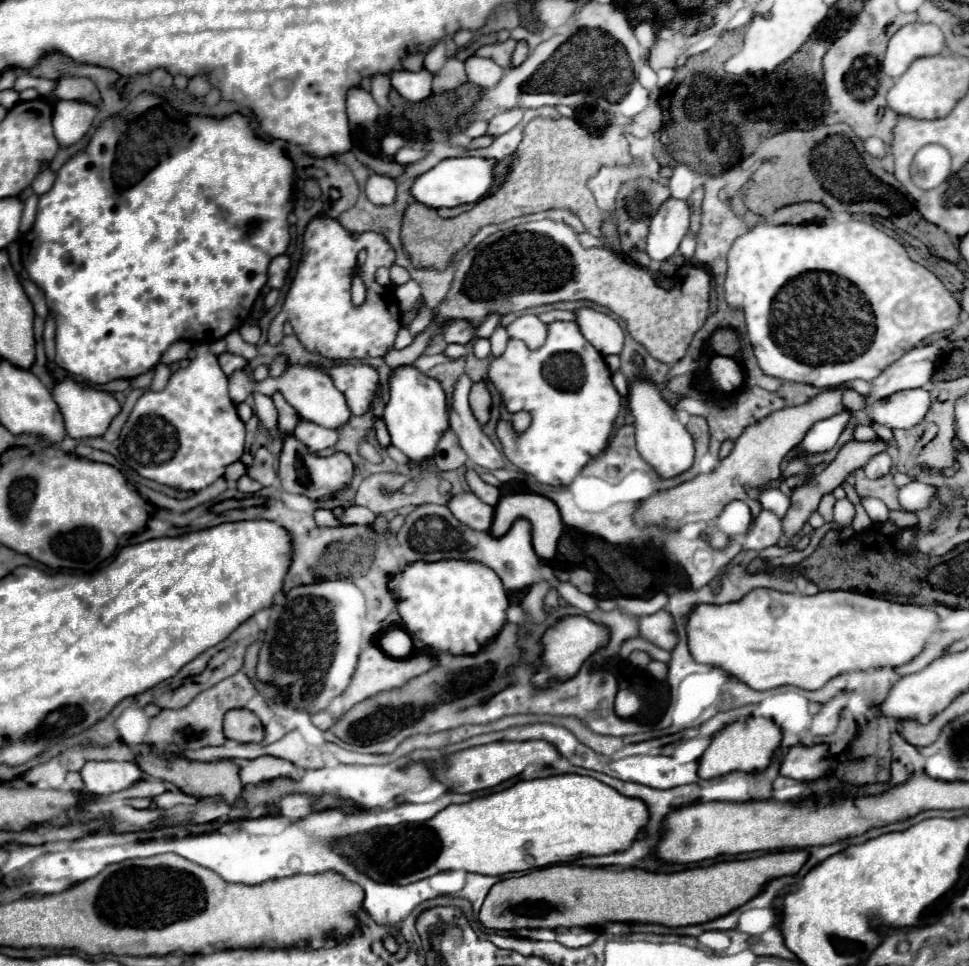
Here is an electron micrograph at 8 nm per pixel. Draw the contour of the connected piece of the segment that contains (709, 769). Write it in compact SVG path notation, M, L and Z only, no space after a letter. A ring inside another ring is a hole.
M750 717L746 723L736 721L712 737L708 749L698 761L698 775L700 779L714 779L714 777L728 775L732 771L742 771L742 773L766 771L772 763L774 751L780 747L780 741L782 741L782 735L778 725L768 719Z

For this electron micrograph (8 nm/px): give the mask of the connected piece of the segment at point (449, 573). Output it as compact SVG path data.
M416 561L390 579L390 589L398 593L404 627L424 645L446 655L476 655L506 625L510 601L502 581L492 569L476 561Z

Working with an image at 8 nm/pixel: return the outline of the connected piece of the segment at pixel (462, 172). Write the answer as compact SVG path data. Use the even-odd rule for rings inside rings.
M456 157L456 159L444 159L430 171L422 173L416 183L412 185L412 195L418 203L440 209L440 207L458 207L462 203L476 203L484 195L488 195L492 183L494 183L494 167L498 165L496 159L484 159L484 157Z

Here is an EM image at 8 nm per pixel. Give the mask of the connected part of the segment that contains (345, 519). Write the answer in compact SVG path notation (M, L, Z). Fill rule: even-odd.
M358 505L346 507L346 509L334 509L334 515L336 515L342 523L346 523L346 525L354 525L354 523L374 525L374 521L376 521L376 515L374 515L370 509L358 507Z

